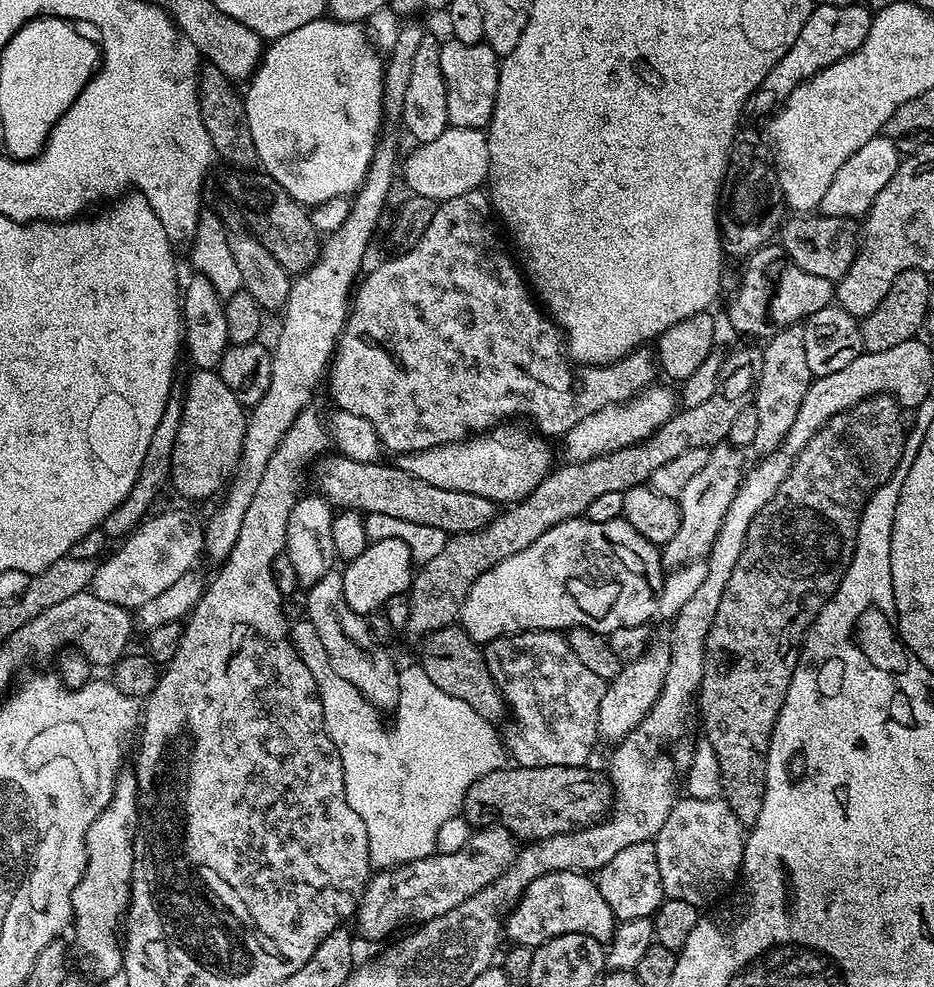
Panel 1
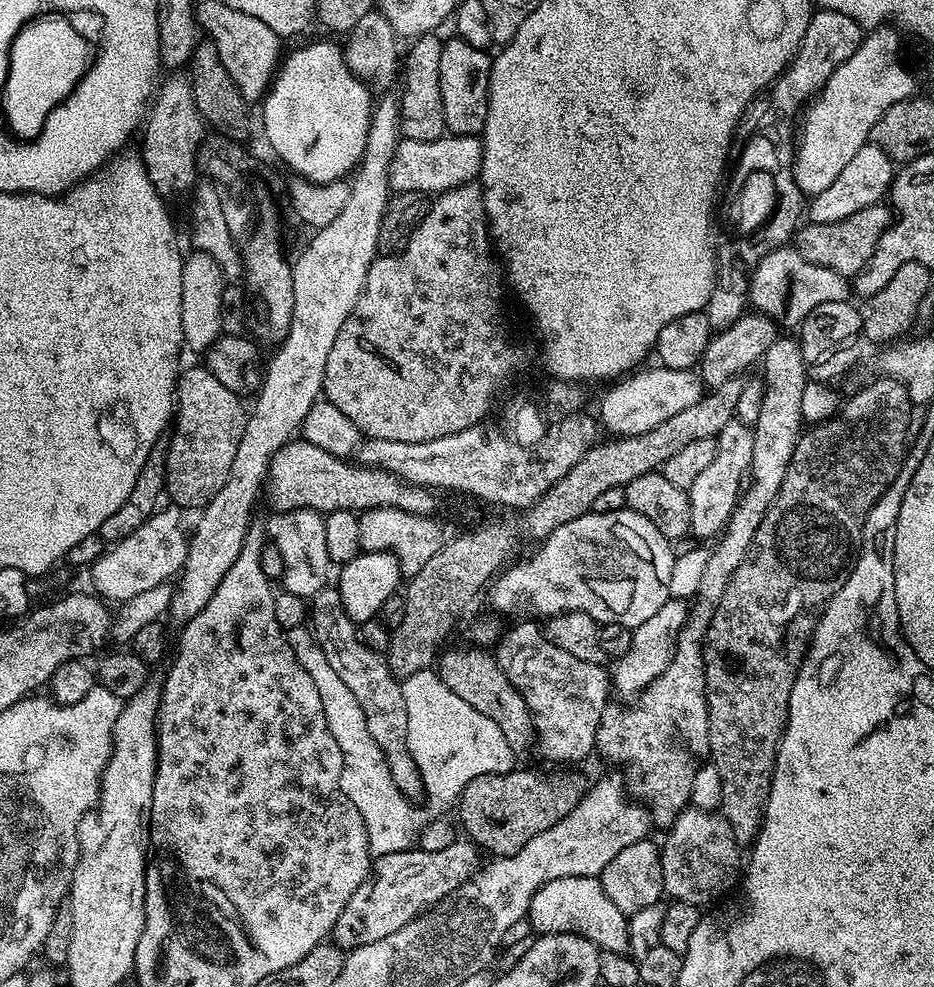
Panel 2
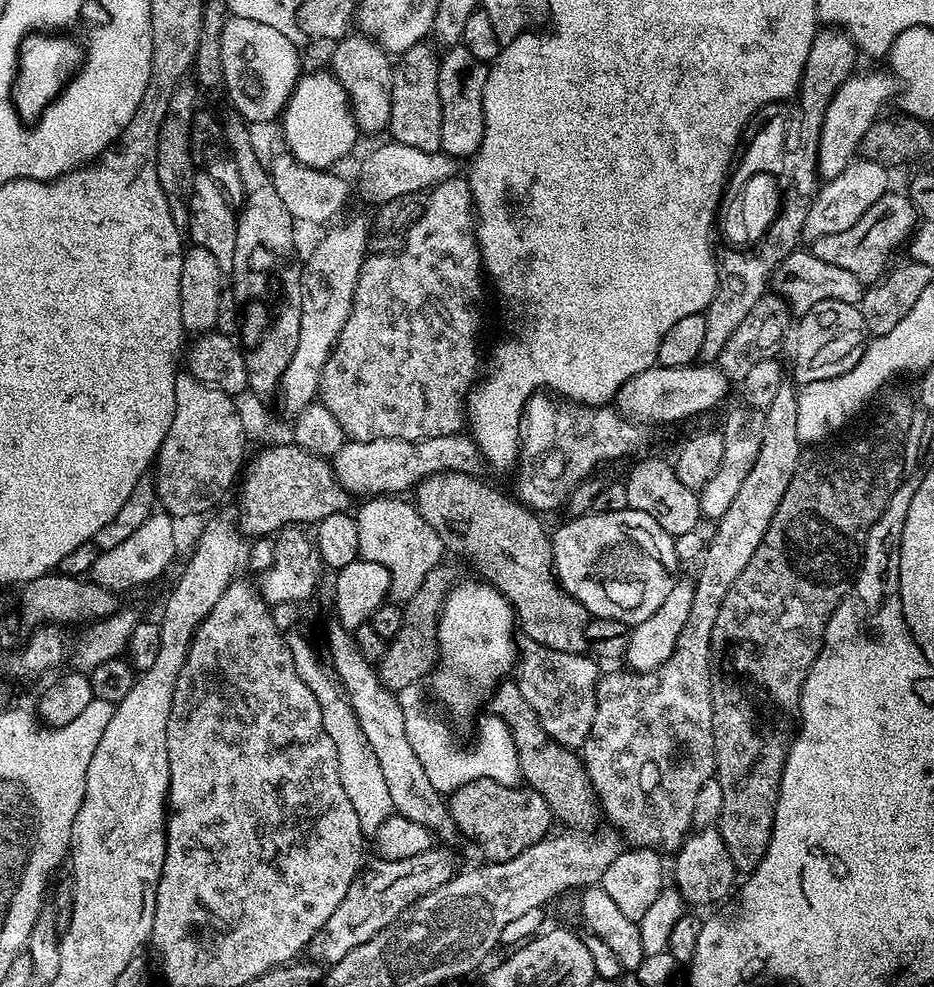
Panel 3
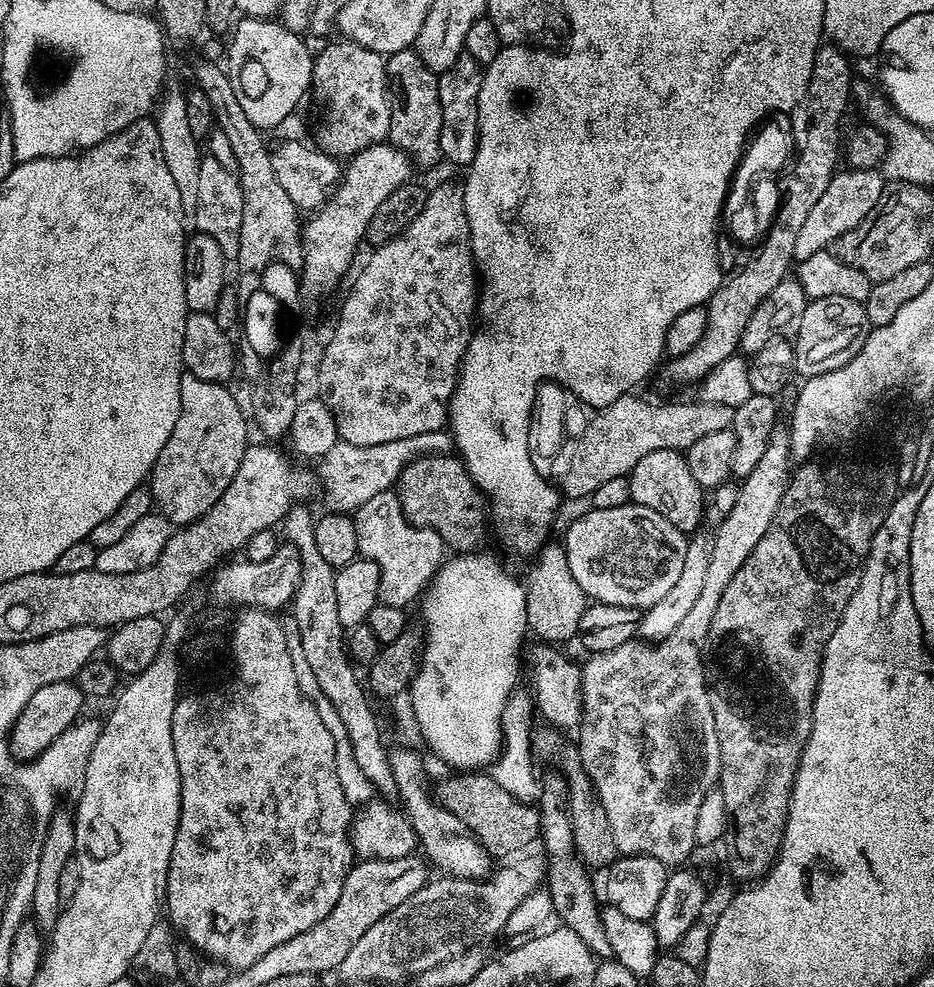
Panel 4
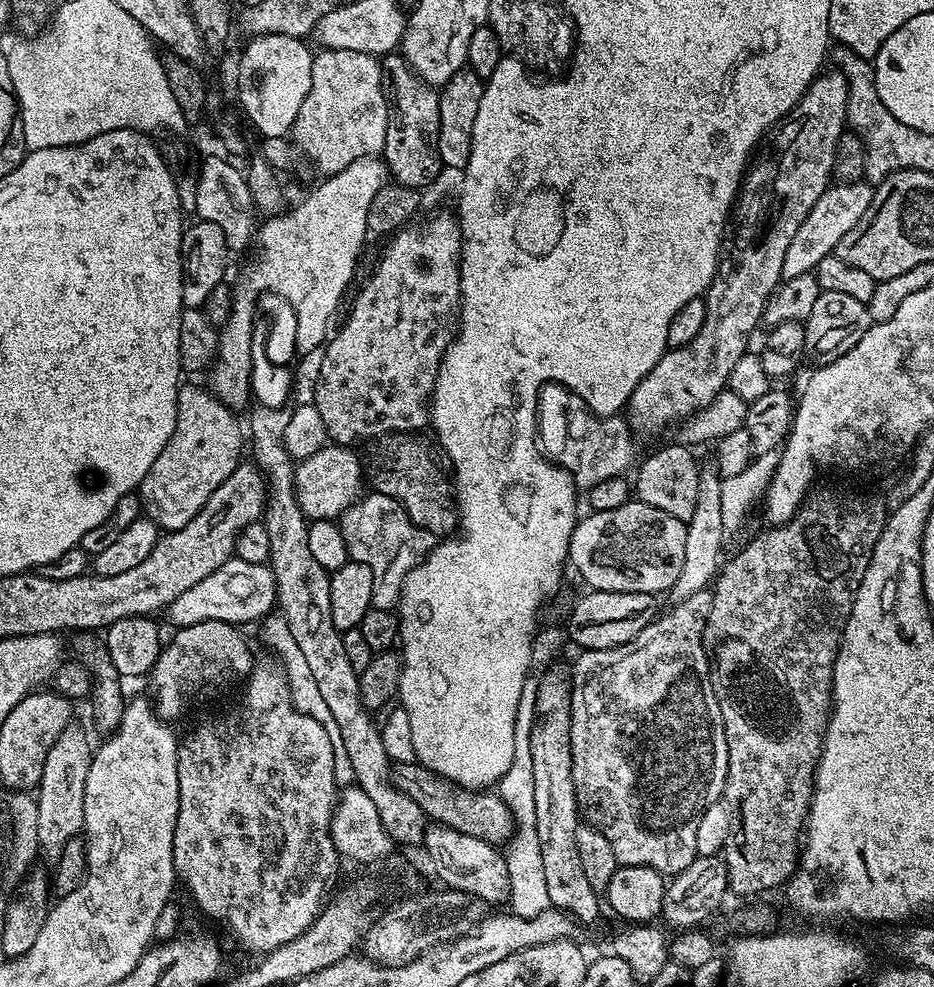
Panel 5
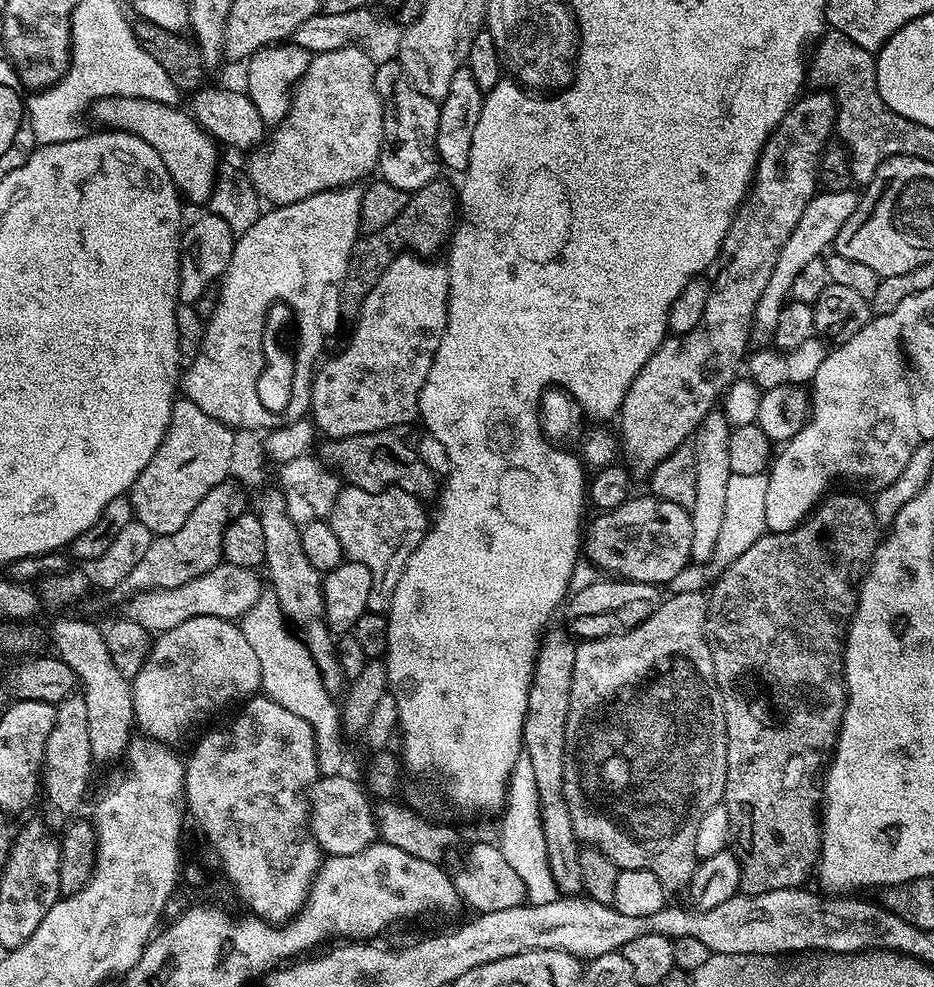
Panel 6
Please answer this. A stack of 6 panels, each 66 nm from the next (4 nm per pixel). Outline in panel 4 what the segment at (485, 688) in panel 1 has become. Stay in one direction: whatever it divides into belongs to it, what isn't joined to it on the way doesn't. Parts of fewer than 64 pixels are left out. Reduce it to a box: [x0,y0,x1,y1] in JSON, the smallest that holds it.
[532,726,618,870]

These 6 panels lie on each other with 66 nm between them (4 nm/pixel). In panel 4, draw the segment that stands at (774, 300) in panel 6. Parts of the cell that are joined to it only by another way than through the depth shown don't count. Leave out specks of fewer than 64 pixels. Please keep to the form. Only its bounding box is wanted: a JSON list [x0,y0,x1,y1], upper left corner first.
[794,168,886,261]

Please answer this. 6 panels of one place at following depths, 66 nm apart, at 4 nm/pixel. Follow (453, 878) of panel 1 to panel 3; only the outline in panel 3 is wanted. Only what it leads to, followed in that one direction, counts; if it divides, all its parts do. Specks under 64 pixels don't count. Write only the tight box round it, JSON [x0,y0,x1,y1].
[306,846,457,966]

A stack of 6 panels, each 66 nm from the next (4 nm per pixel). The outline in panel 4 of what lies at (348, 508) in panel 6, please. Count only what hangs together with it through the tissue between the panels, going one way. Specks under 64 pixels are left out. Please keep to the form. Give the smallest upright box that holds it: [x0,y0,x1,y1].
[354,491,446,609]

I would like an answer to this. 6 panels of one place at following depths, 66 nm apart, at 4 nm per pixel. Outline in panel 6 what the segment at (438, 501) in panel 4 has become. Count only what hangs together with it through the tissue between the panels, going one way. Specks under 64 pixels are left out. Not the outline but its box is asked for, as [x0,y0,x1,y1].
[318,427,438,501]

